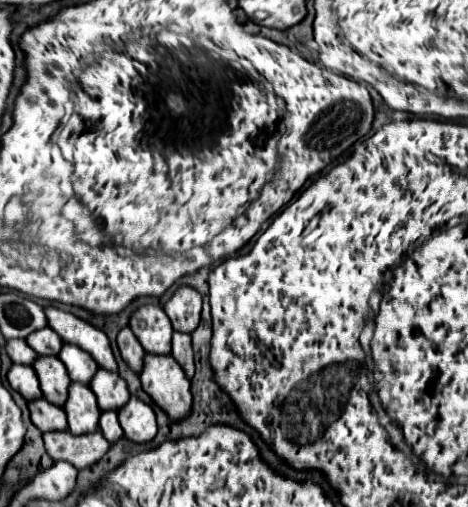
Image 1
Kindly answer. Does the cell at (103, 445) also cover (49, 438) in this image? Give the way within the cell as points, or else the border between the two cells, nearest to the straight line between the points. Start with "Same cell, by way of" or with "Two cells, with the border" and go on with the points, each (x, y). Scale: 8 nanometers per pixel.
Same cell, by way of (101, 450), (61, 456)

